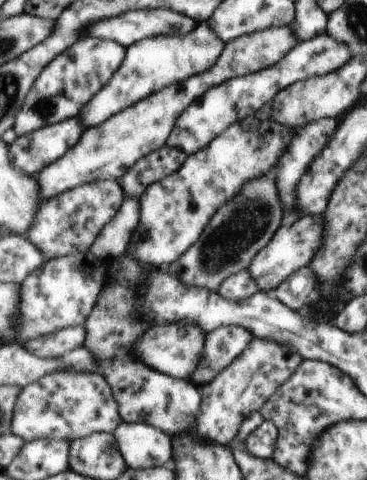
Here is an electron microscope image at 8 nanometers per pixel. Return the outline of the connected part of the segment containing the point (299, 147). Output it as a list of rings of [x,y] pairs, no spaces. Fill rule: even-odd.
[[[324,118],[292,128],[292,139],[286,145],[284,153],[278,157],[278,163],[274,165],[278,191],[286,213],[292,213],[292,195],[298,179],[306,173],[310,161],[314,161],[326,147],[326,143],[332,139],[338,122],[338,118]]]

